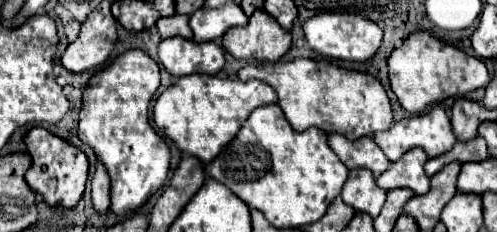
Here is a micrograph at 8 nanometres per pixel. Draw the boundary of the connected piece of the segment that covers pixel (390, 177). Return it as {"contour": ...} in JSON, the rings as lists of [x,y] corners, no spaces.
{"contour":[[[414,148],[402,156],[402,160],[392,162],[386,172],[382,172],[376,182],[382,190],[392,188],[410,188],[414,194],[426,194],[430,190],[430,178],[424,174],[424,162],[428,156],[422,148]]]}

